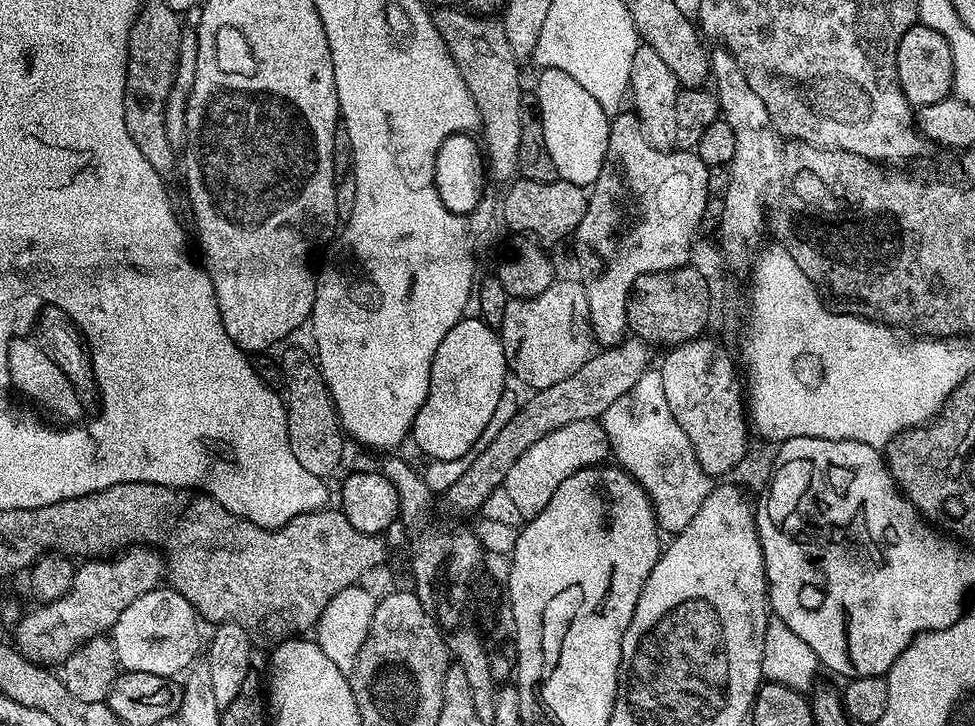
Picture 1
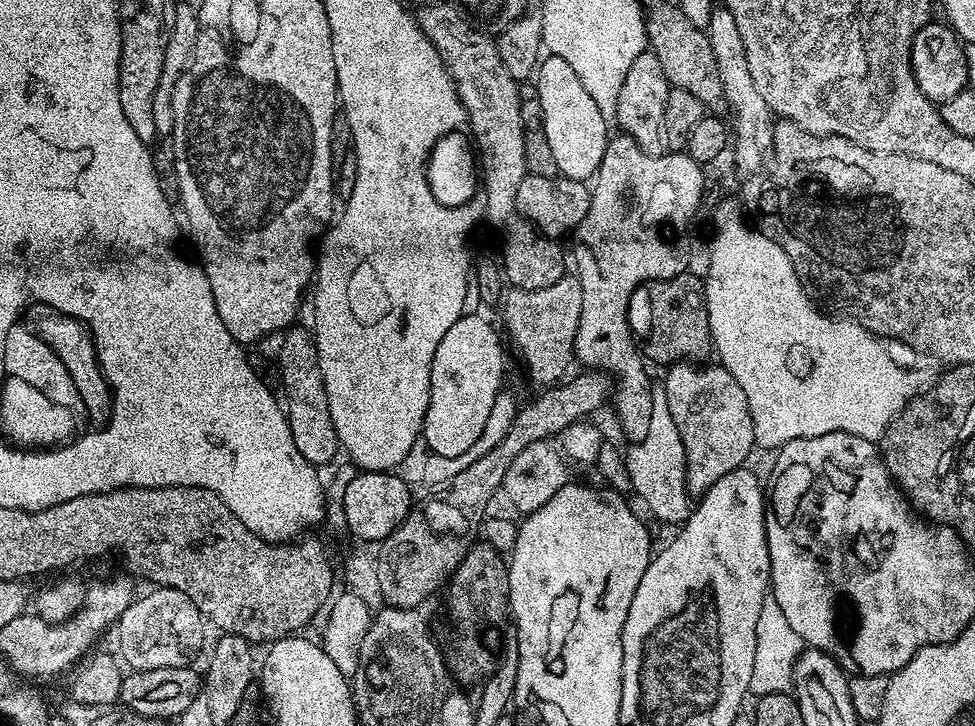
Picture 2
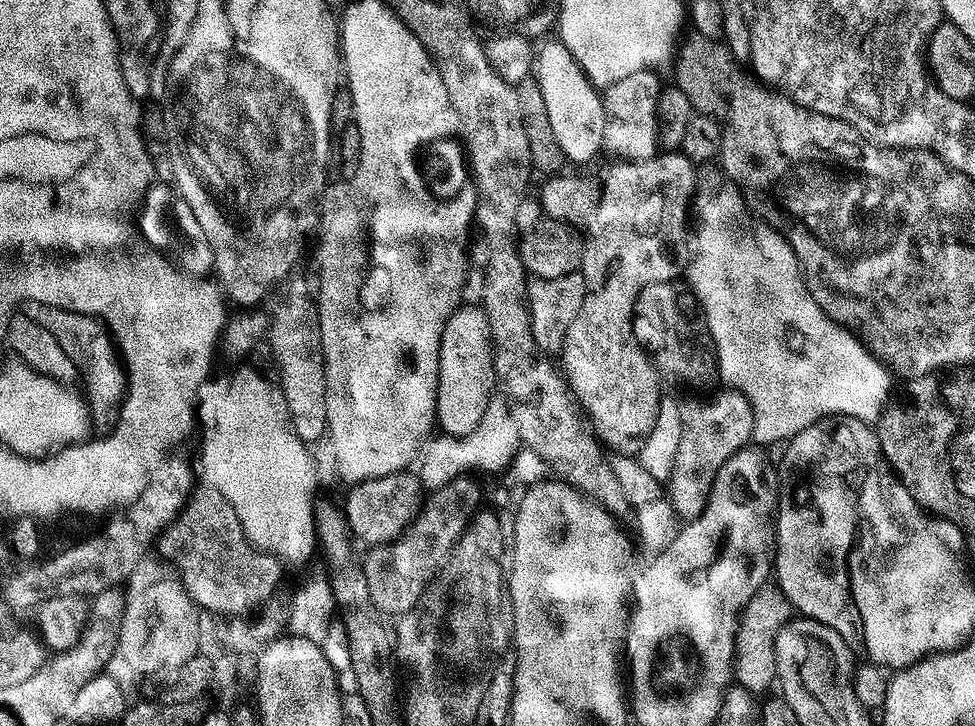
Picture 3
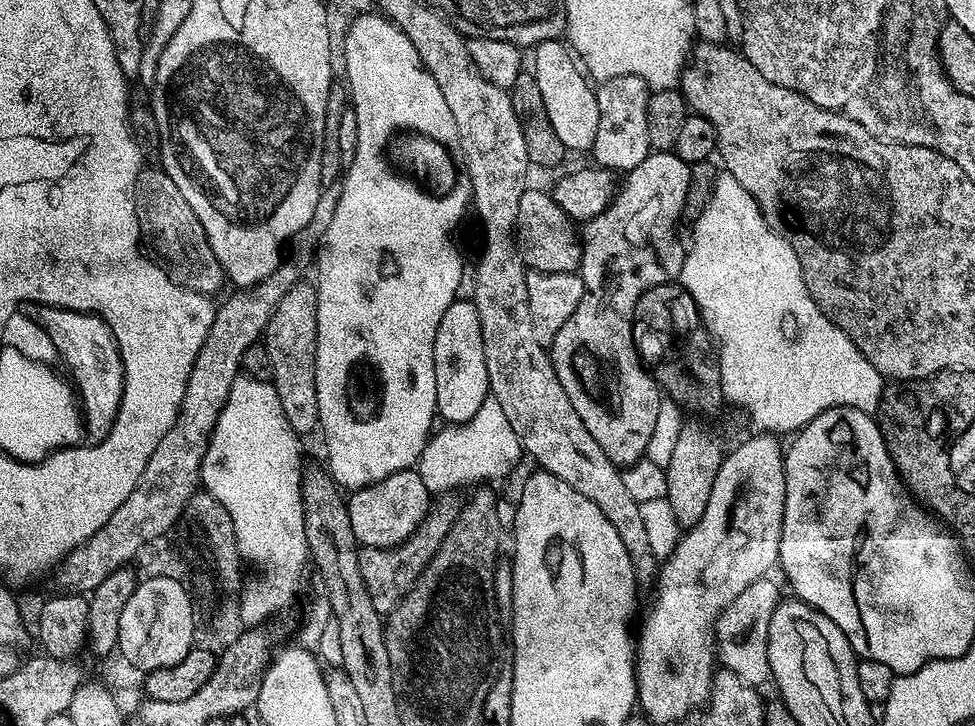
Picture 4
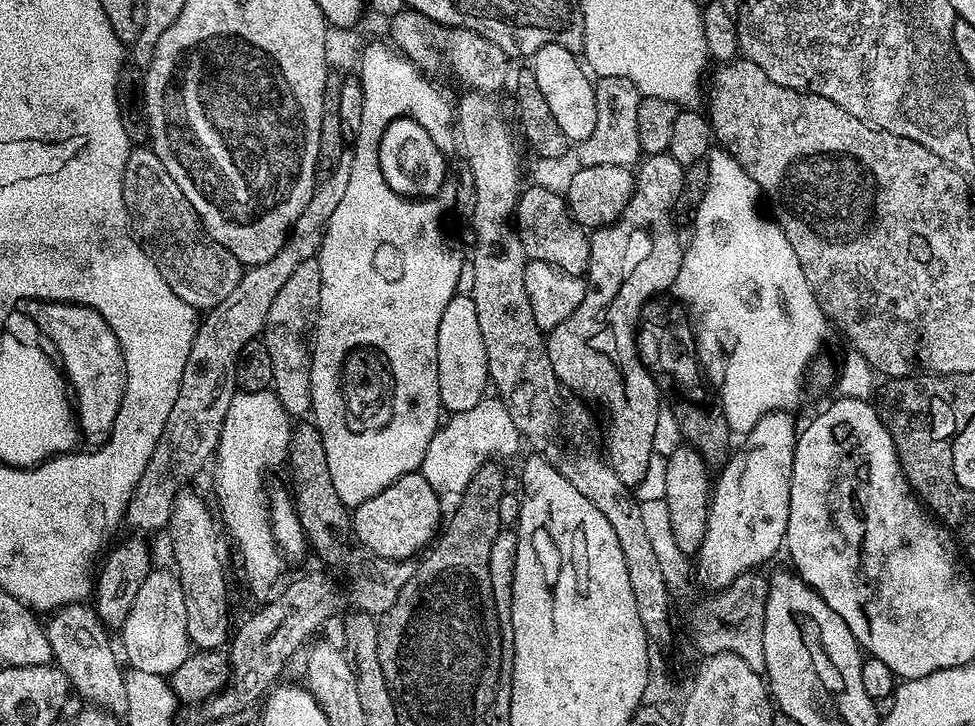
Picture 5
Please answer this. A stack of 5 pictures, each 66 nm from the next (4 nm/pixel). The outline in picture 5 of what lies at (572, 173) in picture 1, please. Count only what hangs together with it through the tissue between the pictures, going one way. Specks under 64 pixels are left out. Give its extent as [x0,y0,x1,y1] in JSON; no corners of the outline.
[530,44,598,142]

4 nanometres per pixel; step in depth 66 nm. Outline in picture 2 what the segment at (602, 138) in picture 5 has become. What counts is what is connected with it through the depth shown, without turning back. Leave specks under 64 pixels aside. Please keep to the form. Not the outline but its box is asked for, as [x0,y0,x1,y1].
[615,50,670,156]

